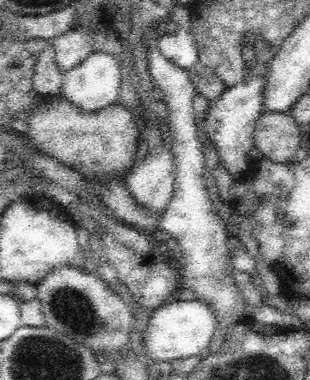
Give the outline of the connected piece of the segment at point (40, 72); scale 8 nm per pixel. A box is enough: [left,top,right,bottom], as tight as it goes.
[32,46,63,94]

